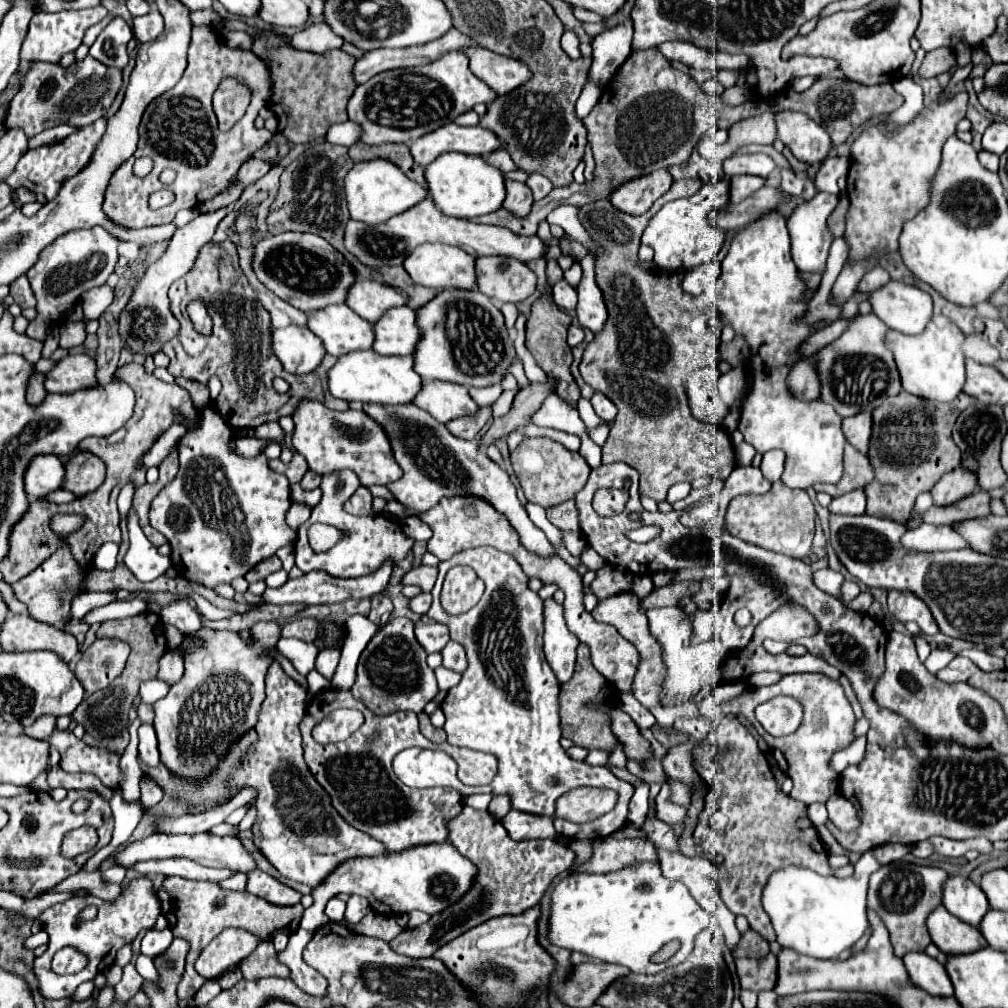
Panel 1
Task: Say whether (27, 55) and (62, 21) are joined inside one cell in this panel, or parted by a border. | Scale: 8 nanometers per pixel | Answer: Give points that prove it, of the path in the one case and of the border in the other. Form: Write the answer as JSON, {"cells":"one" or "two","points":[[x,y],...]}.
{"cells":"one","points":[[42,37],[57,35]]}

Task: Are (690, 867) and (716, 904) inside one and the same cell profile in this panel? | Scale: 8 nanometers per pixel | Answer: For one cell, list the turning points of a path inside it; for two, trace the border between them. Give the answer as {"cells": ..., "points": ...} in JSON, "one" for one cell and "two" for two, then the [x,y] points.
{"cells":"one","points":[[705,887]]}

